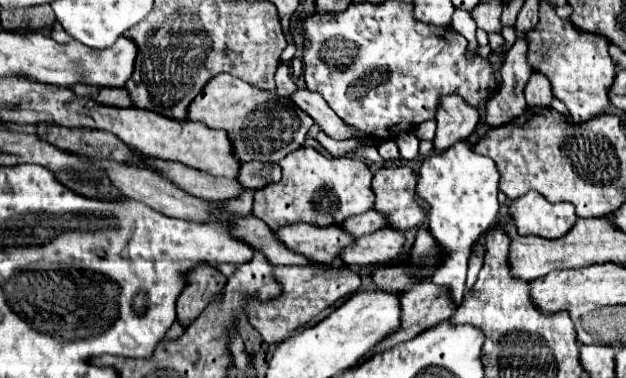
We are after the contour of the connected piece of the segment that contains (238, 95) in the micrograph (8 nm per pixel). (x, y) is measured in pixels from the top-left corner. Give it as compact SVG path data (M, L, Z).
M217 74L211 78L205 84L203 92L199 92L197 98L189 104L187 118L201 120L209 128L221 128L229 132L229 138L233 140L233 148L241 162L279 162L289 152L303 146L309 128L315 124L313 118L295 106L289 98L273 100L273 92L251 86L231 74Z

